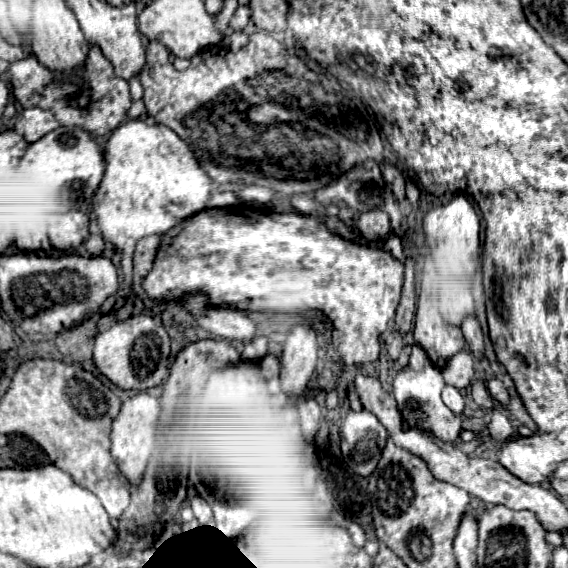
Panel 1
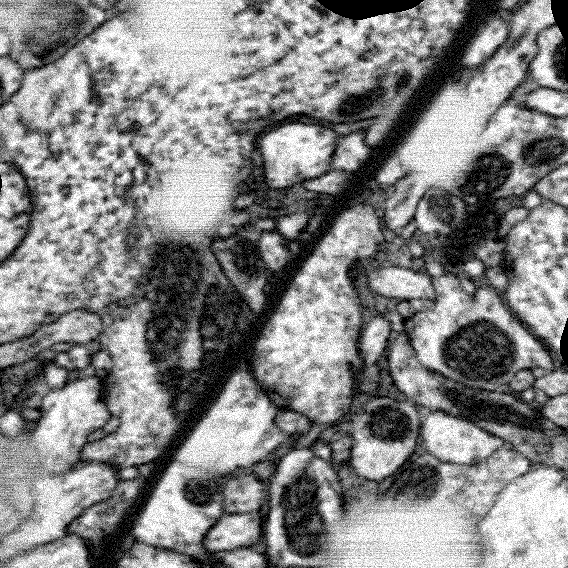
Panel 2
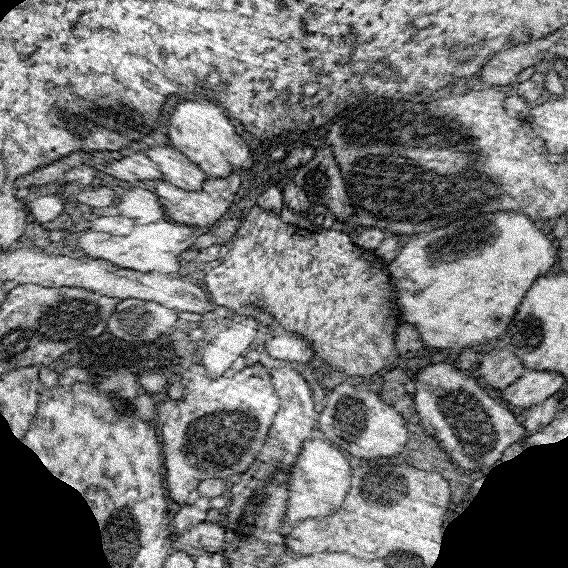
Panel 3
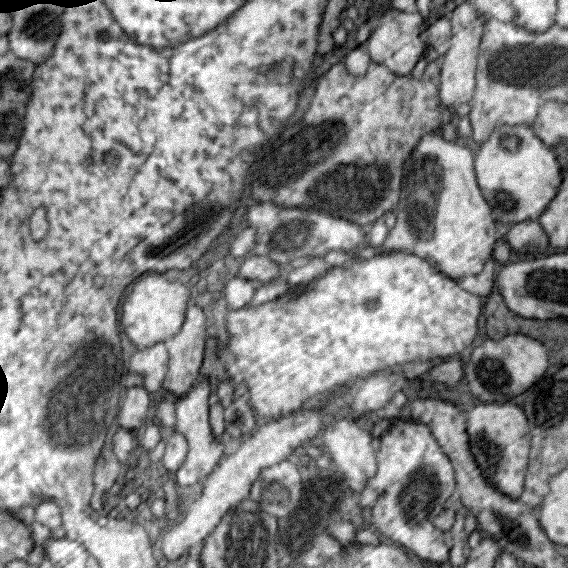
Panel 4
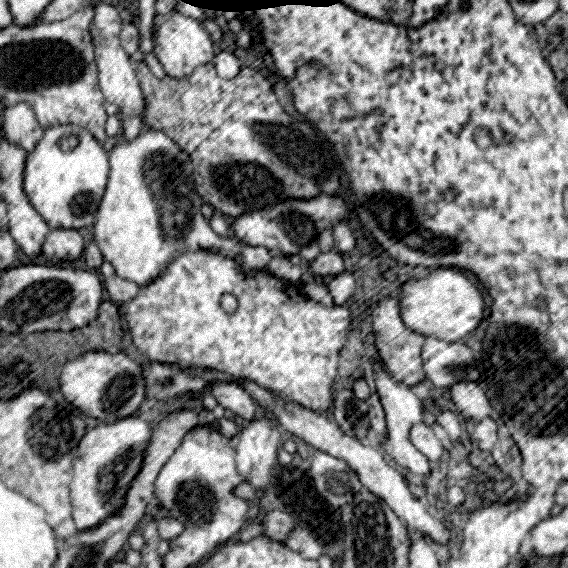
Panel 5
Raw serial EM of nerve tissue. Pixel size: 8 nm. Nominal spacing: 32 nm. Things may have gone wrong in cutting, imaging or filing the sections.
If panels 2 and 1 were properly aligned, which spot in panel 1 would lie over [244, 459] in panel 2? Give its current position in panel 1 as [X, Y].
[106, 221]

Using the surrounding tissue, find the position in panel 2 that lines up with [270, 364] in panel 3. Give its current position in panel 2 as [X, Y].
[401, 330]

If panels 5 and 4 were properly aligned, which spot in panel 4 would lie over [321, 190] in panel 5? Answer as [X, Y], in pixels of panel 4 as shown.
[273, 194]

